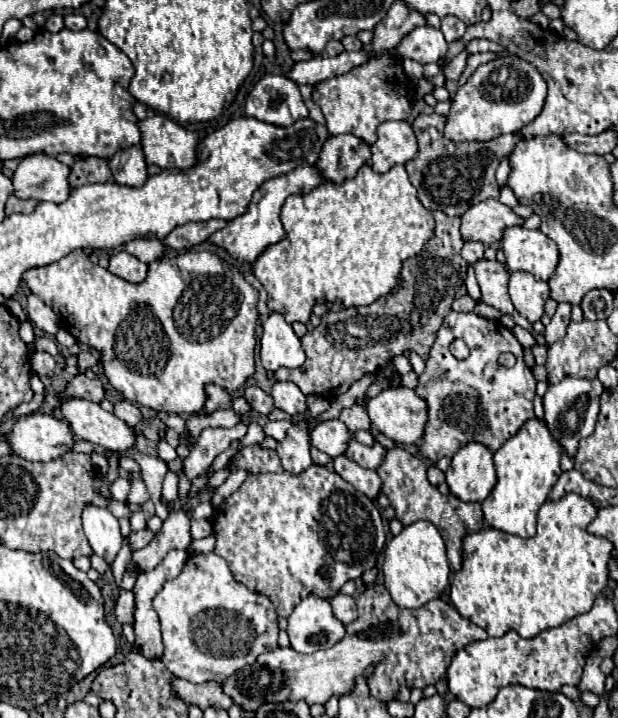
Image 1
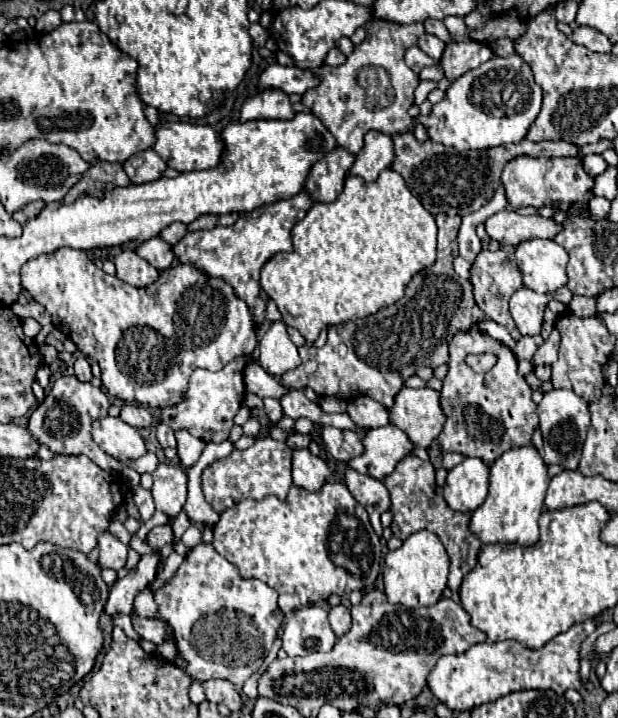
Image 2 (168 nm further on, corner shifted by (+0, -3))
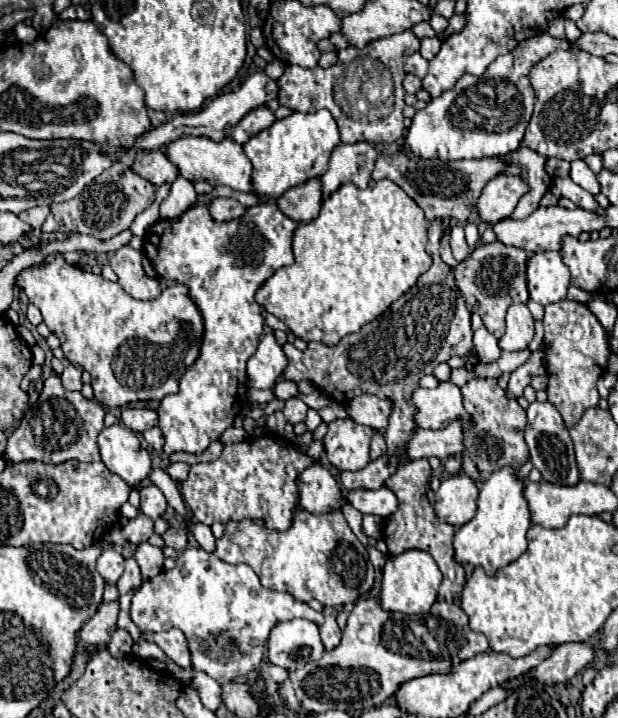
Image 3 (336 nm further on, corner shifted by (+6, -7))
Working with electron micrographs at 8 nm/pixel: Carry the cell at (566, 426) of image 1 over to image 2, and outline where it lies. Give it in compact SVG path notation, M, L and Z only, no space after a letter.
M553 389L543 395L537 405L539 429L543 435L543 461L547 465L559 465L563 469L577 469L581 459L581 447L589 429L589 409L581 397L567 389Z

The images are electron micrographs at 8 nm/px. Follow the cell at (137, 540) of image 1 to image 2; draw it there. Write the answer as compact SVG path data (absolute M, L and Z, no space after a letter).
M159 525L159 527L153 527L149 537L147 537L147 543L153 547L153 549L161 549L169 543L173 543L173 529L171 525Z

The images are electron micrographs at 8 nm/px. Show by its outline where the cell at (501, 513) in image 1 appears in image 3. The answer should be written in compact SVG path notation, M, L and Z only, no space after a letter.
M511 465L493 471L491 477L481 485L475 517L463 527L459 527L459 531L455 533L453 545L457 561L463 561L473 569L481 565L485 571L493 573L509 565L527 549L529 527L531 527L531 513L525 499L523 481L515 475L515 469Z

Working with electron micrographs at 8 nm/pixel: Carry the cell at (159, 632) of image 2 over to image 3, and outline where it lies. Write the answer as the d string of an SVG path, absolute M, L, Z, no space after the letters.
M169 629L169 631L159 631L159 633L151 633L145 631L141 633L143 641L155 643L157 647L163 649L163 653L173 659L181 669L189 669L191 661L189 661L189 649L185 647L185 635L177 629Z

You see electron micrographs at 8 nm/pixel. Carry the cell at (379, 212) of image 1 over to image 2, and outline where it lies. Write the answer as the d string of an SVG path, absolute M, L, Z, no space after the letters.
M393 169L381 171L375 183L367 183L361 177L347 177L339 197L333 203L313 203L291 235L293 253L277 253L265 263L261 269L261 287L277 303L285 325L299 329L307 343L313 343L325 327L369 317L393 305L403 297L411 277L435 263L435 219L409 193L403 177Z

